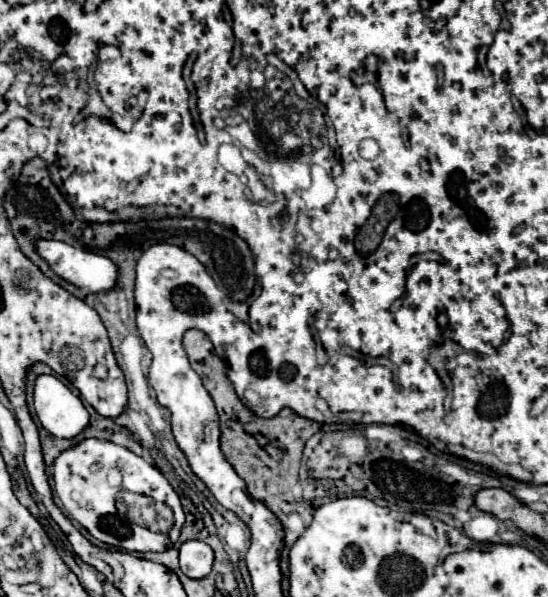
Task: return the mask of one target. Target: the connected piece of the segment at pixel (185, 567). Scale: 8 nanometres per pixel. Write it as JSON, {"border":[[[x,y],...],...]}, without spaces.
{"border":[[[189,540],[179,550],[181,570],[189,578],[205,578],[211,572],[213,560],[215,560],[215,554],[211,546],[207,546],[201,540]]]}

